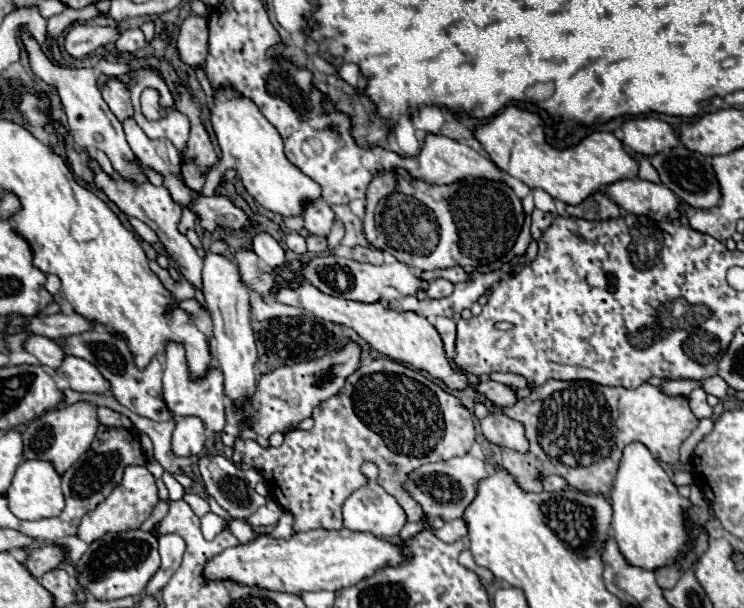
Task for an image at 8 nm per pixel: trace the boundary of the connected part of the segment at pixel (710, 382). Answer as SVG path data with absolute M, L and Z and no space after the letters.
M711 376L711 378L705 378L703 380L703 390L707 394L713 394L717 398L723 398L727 394L727 382L721 378L721 376Z

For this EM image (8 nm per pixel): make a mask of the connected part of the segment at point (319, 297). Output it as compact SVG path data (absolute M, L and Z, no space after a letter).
M279 282L279 292L273 296L281 304L301 308L301 310L305 310L305 312L309 312L321 320L353 328L377 352L381 352L381 354L385 354L397 362L413 364L415 368L425 370L431 376L443 380L453 390L463 390L467 386L467 376L461 370L453 368L451 362L445 358L443 342L441 342L437 330L433 328L433 324L425 316L419 316L417 312L395 312L395 310L387 308L387 302L383 302L383 300L377 300L375 304L363 304L363 302L345 300L339 296L327 296L327 294L319 292L317 288L313 288L311 284L303 284L297 290L289 290L285 286L285 282Z

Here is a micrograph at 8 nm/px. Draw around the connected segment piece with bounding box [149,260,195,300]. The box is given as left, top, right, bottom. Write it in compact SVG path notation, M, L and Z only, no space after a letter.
M149 260L149 268L157 274L157 278L161 280L161 284L171 292L171 296L173 298L177 298L177 300L183 300L183 298L193 298L193 286L183 278L183 280L179 280L179 282L175 282L171 276L169 276L169 272L167 270L163 270L155 260Z

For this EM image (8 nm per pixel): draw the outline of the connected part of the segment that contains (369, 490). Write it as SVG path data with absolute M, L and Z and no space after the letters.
M377 482L365 484L343 502L343 526L355 532L391 538L401 532L405 520L403 508Z

